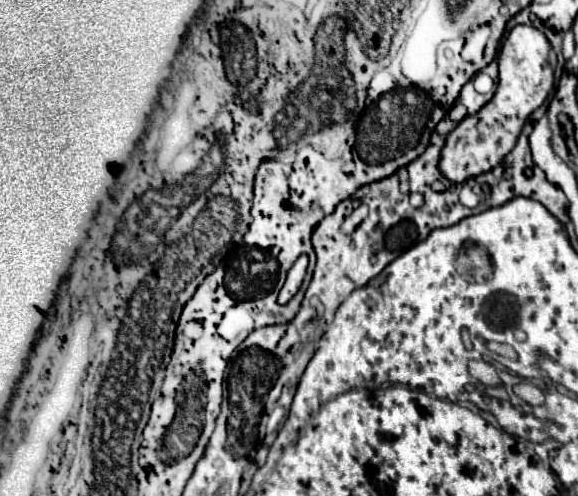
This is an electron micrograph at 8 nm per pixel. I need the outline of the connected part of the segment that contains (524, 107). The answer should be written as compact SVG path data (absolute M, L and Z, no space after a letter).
M515 25L511 29L511 33L507 35L507 39L501 45L501 53L499 53L499 85L497 91L493 95L493 99L475 115L467 115L463 121L459 121L459 125L447 135L447 141L441 149L441 159L439 159L439 171L443 173L443 177L447 177L453 183L465 183L481 173L491 171L495 165L501 163L501 159L515 147L517 137L527 121L527 117L547 99L549 91L553 89L553 69L547 61L547 51L551 49L547 37L537 31L531 25Z

